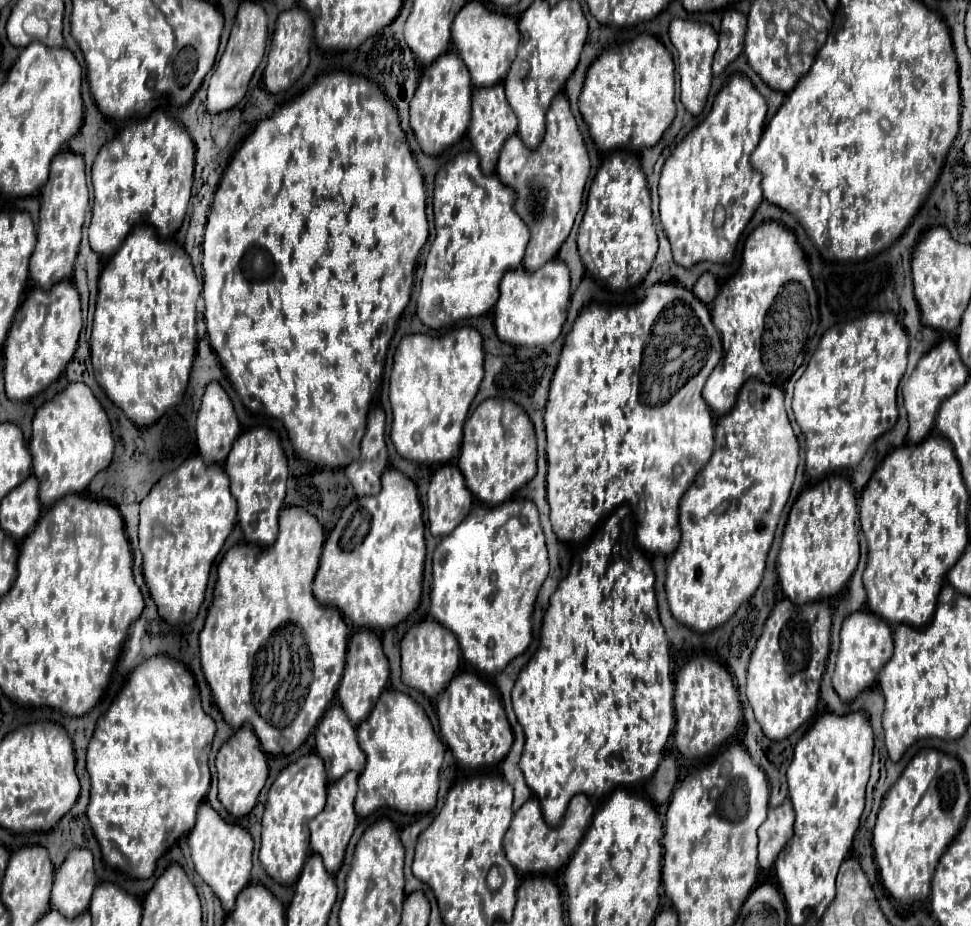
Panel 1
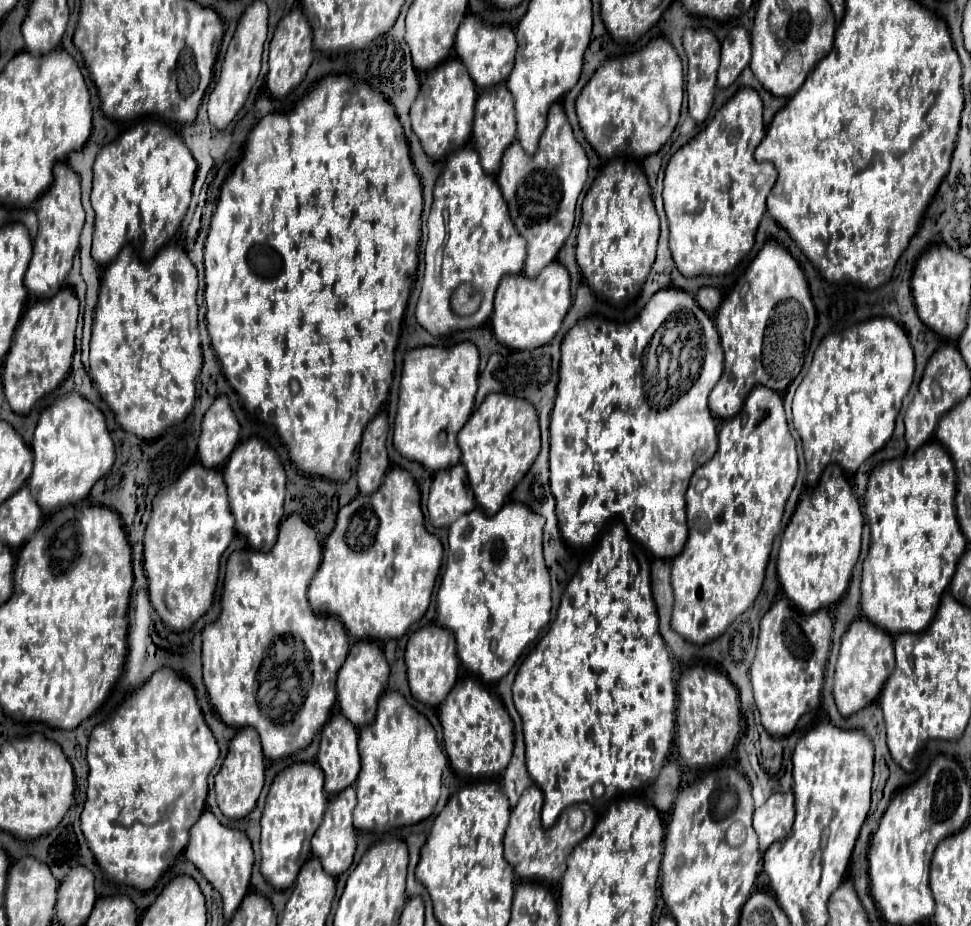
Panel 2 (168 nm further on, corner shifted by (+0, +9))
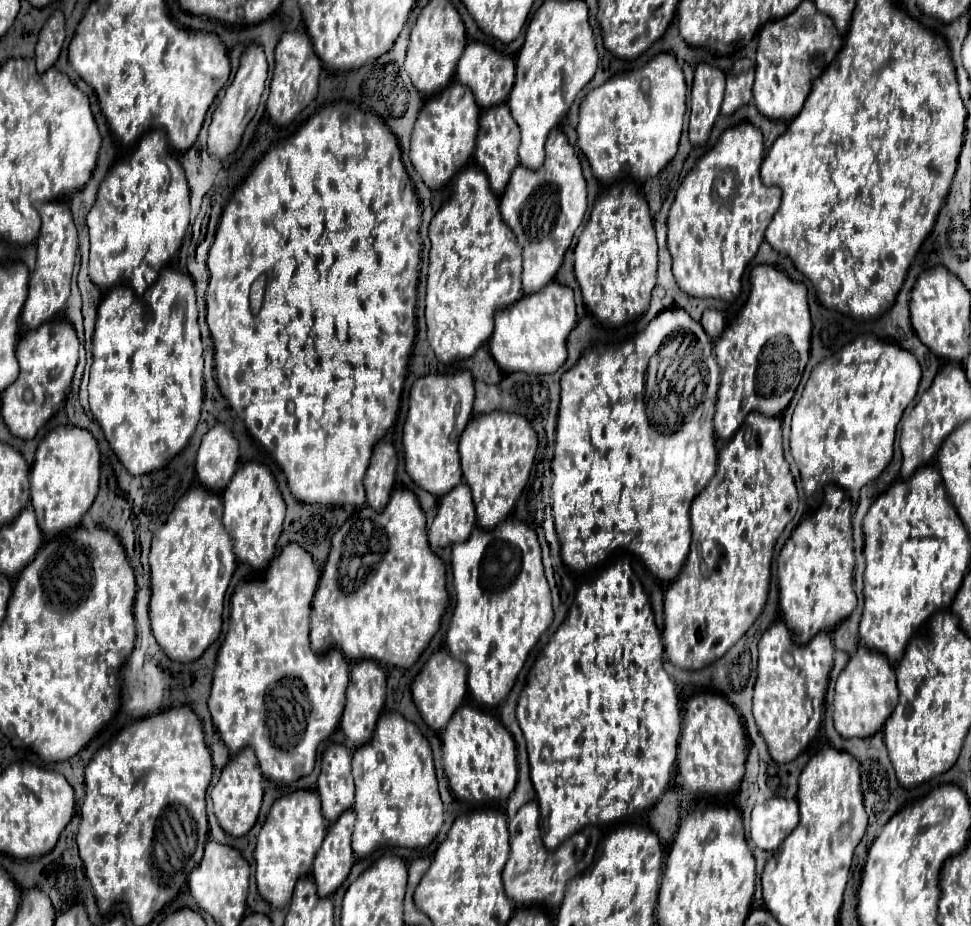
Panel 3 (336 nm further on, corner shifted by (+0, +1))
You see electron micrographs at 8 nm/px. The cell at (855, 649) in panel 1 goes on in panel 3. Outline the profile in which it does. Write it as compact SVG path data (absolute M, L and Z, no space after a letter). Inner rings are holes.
M857 648L835 684L835 730L843 738L865 738L879 732L895 708L895 698L897 678L889 660L885 656L879 656L879 652L871 652L869 648Z

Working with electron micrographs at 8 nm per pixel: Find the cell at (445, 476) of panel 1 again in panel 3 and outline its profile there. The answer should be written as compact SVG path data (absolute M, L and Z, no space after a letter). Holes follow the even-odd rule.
M457 484L437 502L437 516L429 528L431 548L465 542L475 526L475 504L467 484Z

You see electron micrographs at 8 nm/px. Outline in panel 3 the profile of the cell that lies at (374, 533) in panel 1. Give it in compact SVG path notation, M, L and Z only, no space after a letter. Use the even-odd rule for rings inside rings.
M395 488L383 512L359 508L343 528L335 532L319 588L311 604L311 646L317 652L327 652L331 646L339 646L351 660L369 658L381 666L409 668L417 662L431 636L437 632L445 604L445 566L429 548L425 514L419 500L411 490Z

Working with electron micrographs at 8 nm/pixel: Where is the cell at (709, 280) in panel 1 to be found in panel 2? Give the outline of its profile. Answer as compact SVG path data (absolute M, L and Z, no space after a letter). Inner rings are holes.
M711 286L701 288L701 290L699 290L699 294L697 294L697 304L699 304L699 306L701 306L709 316L713 316L713 314L717 312L717 308L719 308L721 300L723 300L721 290L711 288Z

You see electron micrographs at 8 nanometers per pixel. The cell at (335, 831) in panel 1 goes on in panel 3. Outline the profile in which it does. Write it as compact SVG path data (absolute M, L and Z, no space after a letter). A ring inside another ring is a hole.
M347 810L335 824L329 826L327 836L313 862L313 880L319 896L333 894L349 876L353 866L351 836L355 828L355 812Z

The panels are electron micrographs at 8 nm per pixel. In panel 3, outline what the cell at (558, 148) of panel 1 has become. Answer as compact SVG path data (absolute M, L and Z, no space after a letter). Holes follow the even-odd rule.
M561 128L551 130L551 136L547 138L547 144L545 144L545 152L547 152L547 158L541 168L529 170L529 168L517 166L501 196L501 216L505 224L511 228L511 232L515 234L519 246L523 248L523 292L525 294L539 292L539 288L543 288L555 278L563 262L565 250L569 248L573 234L579 228L587 210L587 190L585 190L581 160L577 158L573 146L567 142L567 136L563 134Z

